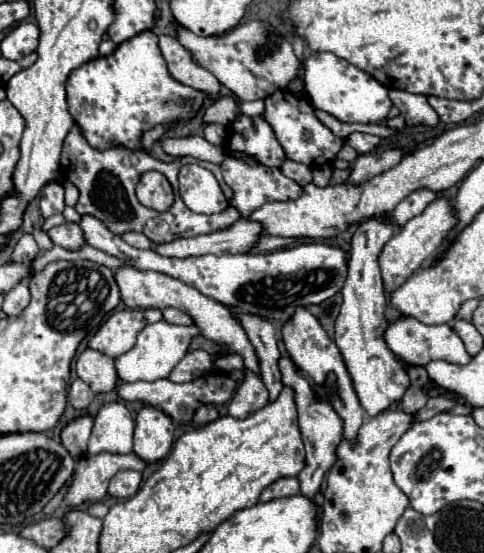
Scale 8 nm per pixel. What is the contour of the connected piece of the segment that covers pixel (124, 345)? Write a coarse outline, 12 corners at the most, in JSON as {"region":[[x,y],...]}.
{"region":[[120,310],[88,342],[112,358],[138,332],[162,320],[160,310]]}

